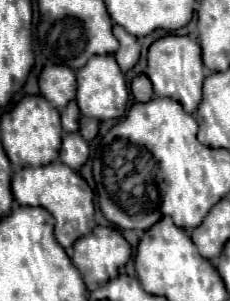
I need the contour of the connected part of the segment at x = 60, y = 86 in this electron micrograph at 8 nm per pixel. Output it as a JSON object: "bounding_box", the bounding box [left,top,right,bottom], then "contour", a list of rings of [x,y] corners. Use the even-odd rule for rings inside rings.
{"bounding_box":[39,65,77,109],"contour":[[[47,65],[39,75],[39,89],[41,89],[41,95],[51,105],[55,105],[57,109],[63,109],[75,97],[75,91],[77,91],[75,73],[69,67]]]}

